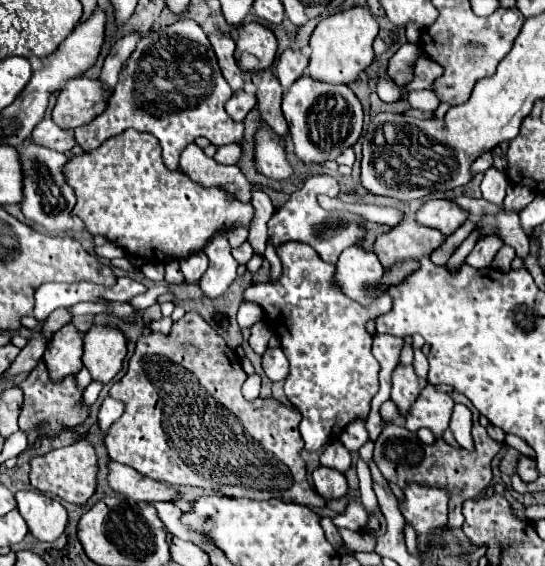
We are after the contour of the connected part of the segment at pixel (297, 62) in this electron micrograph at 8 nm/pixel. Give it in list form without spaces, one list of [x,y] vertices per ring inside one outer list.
[[[285,50],[279,60],[277,60],[277,66],[275,66],[275,72],[277,72],[277,78],[281,82],[281,86],[287,90],[297,78],[301,78],[305,74],[305,68],[307,68],[307,56],[303,56],[301,52],[295,52],[295,50]]]

